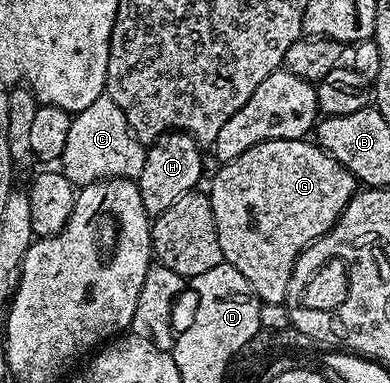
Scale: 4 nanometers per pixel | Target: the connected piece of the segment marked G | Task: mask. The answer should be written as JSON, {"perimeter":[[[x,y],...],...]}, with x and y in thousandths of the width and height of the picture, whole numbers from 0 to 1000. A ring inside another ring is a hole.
{"perimeter":[[[700,360],[669,371],[605,407],[605,418],[567,426],[556,439],[533,509],[572,681],[646,742],[651,768],[685,802],[713,799],[744,757],[744,723],[756,723],[754,692],[764,671],[797,650],[795,632],[813,634],[844,611],[887,535],[905,522],[910,460],[838,392],[785,360]]]}

